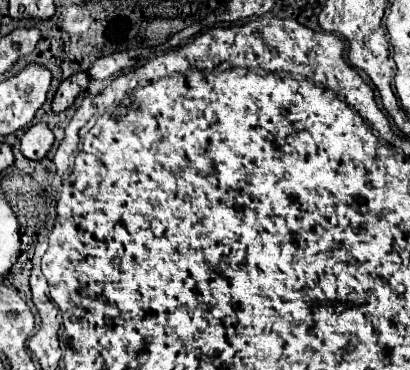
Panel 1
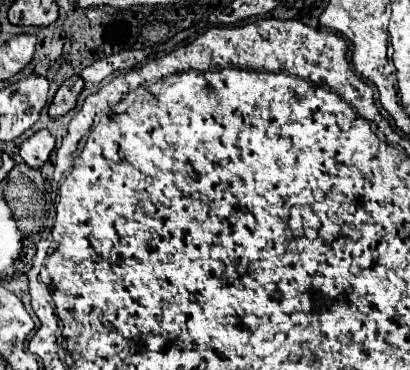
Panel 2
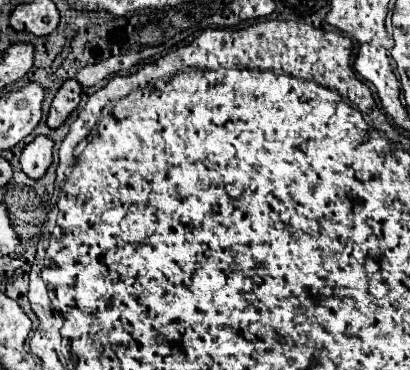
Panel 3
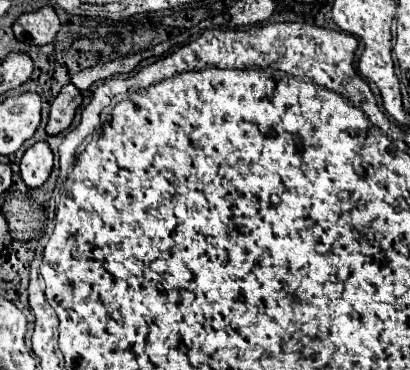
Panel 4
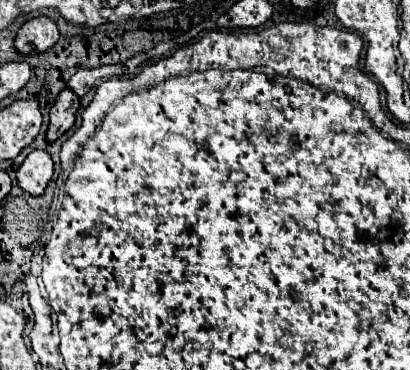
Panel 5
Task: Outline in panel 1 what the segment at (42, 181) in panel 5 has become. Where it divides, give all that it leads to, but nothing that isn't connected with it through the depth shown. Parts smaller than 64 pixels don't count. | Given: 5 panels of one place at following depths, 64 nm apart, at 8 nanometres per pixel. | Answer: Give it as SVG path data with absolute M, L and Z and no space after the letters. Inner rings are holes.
M38 122L32 124L20 138L20 150L30 160L42 160L46 152L52 148L52 142L54 142L54 134L48 128L48 124Z

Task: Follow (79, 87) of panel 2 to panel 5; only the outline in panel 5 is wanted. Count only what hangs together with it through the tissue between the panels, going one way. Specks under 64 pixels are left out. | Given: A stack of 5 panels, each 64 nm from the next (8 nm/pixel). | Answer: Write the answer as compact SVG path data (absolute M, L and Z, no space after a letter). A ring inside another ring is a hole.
M64 88L58 94L54 106L50 108L50 124L48 124L48 132L46 132L48 142L54 142L66 130L70 130L70 126L76 120L78 108L80 108L80 98L74 92L70 92L70 88Z

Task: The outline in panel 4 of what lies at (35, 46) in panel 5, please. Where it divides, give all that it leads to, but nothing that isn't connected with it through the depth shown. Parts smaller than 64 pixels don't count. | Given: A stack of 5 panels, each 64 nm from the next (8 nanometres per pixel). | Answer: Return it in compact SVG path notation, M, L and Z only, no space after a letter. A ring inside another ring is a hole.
M44 6L36 12L24 12L14 22L16 38L30 38L34 44L48 44L56 38L60 20L52 6Z

